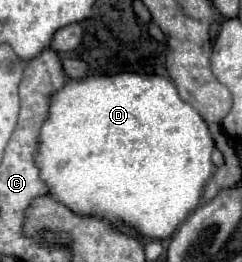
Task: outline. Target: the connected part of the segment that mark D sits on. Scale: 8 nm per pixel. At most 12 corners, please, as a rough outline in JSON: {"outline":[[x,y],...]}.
{"outline":[[158,75],[52,97],[56,201],[166,239],[214,141]]}

